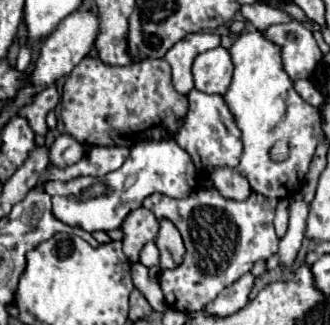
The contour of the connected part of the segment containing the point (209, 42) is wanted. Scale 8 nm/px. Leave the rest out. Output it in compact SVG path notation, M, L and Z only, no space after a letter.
M192 33L178 41L168 53L166 59L172 67L172 83L180 93L190 93L194 89L192 77L192 61L196 55L214 49L220 45L220 35L216 33Z

